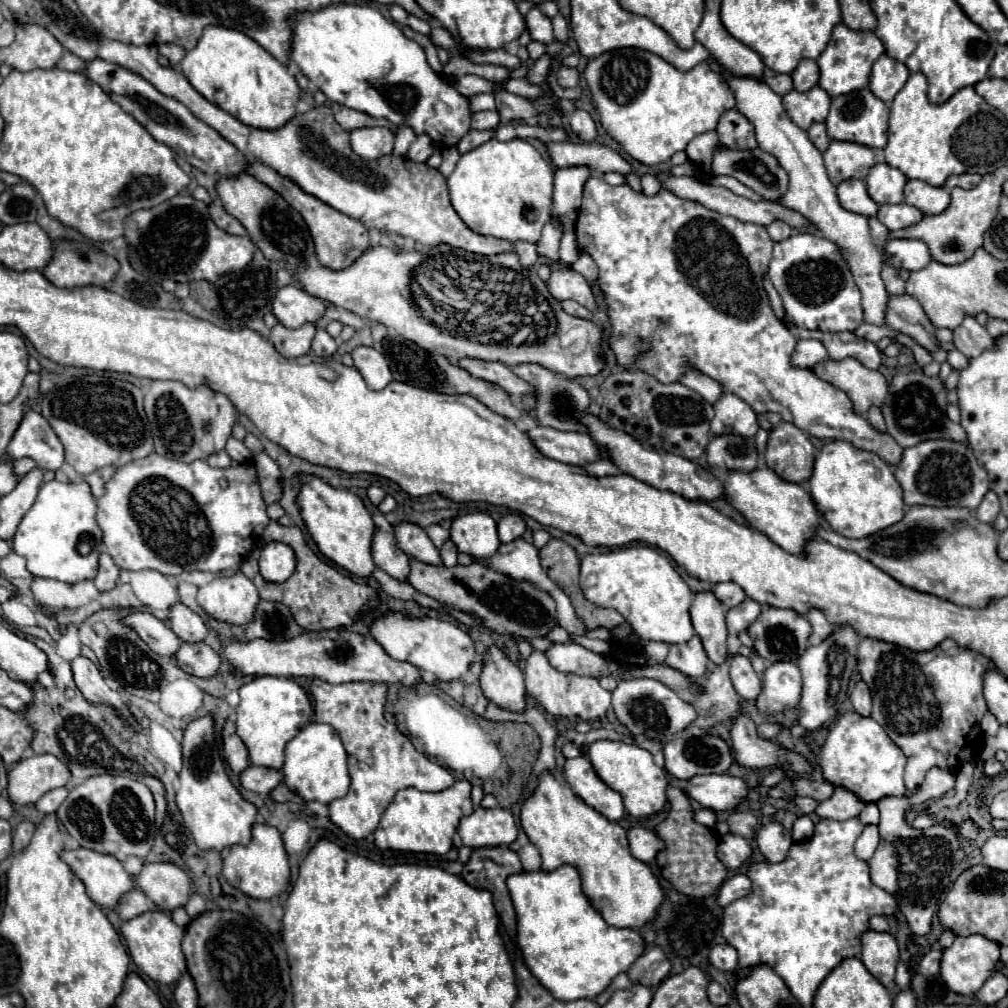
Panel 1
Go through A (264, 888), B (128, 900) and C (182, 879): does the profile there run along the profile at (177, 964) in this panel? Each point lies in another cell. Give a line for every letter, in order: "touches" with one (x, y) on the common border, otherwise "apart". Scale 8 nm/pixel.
A: apart
B: touches (138, 915)
C: touches (162, 910)

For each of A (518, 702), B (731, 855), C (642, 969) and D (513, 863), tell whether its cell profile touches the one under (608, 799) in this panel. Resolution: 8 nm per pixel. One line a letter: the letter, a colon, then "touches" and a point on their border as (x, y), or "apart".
A: apart
B: apart
C: apart
D: apart

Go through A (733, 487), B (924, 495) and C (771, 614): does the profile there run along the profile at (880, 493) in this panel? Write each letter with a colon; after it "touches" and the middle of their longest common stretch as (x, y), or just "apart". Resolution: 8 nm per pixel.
A: touches (814, 503)
B: touches (900, 486)
C: apart

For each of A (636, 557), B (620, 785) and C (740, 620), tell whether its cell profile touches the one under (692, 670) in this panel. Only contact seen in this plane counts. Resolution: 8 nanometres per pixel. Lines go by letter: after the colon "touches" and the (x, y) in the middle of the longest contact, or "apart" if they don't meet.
A: touches (683, 642)
B: apart
C: apart

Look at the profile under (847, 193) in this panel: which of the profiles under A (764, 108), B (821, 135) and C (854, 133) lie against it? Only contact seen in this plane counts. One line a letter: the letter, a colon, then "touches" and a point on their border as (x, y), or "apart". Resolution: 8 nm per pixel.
A: touches (846, 208)
B: apart
C: apart

